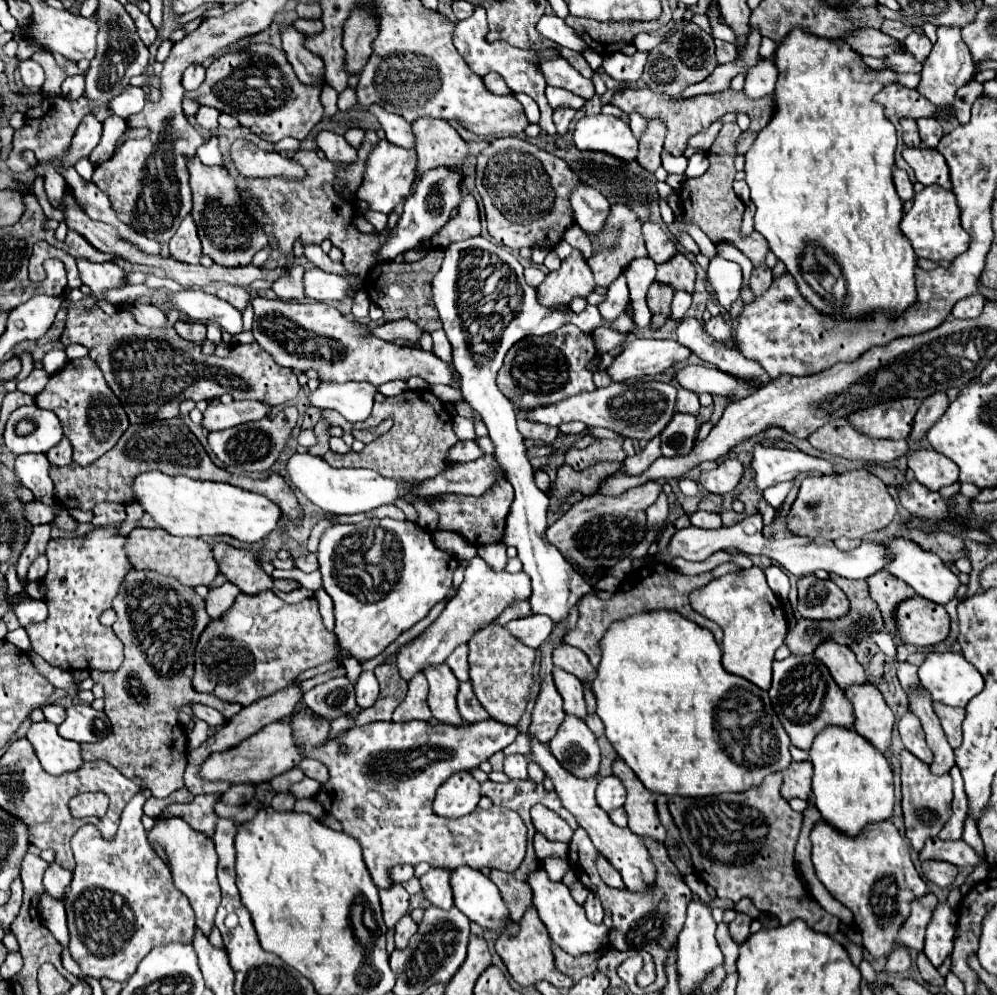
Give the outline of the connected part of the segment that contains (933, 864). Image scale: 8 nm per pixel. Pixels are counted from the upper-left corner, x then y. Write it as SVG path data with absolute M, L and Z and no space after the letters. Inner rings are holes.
M924 861L922 873L924 873L926 879L936 883L938 887L948 887L956 879L958 869L952 863L946 863L946 861Z

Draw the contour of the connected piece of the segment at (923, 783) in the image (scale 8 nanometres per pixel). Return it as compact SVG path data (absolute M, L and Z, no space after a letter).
M902 751L902 811L906 837L910 839L916 853L922 851L928 837L936 837L944 823L950 819L950 803L952 803L952 777L934 775L926 763L918 761L910 751Z

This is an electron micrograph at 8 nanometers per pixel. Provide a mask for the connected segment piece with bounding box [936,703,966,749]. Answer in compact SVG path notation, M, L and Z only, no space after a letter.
M936 703L936 715L942 721L942 727L944 727L944 733L948 737L948 743L956 749L962 743L962 721L966 717L964 709L946 707L944 703Z

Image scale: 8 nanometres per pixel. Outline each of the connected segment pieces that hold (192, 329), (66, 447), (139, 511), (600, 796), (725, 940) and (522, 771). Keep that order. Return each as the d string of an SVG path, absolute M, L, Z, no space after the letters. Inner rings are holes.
M178 321L174 325L174 329L186 341L192 341L192 343L198 343L198 345L202 345L206 341L206 325L202 325L202 323L184 323L184 321Z
M64 437L56 447L52 447L48 453L46 453L50 465L54 467L64 467L64 465L70 465L72 463L72 447L68 443L68 439Z
M130 503L125 506L126 513L129 513L129 518L127 518L127 522L122 523L122 527L120 527L120 531L122 533L130 533L135 527L139 524L140 518L143 516L145 511L138 503Z
M614 775L602 777L598 781L596 799L604 811L612 811L612 809L622 807L622 803L626 801L626 789L618 777L614 777Z
M720 923L720 925L718 925L716 939L718 939L718 945L720 945L722 953L724 953L724 965L726 965L728 969L734 967L734 965L736 965L736 959L738 959L738 945L732 941L726 923Z
M508 755L504 759L504 769L502 773L508 775L510 779L528 779L528 773L526 773L526 757L524 755Z

